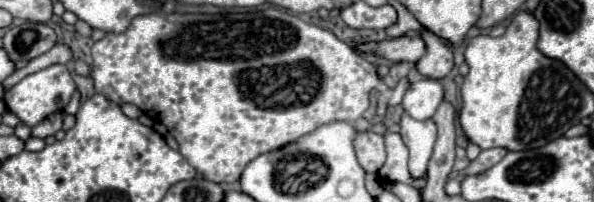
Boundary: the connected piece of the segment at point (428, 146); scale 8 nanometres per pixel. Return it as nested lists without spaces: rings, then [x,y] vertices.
[[[403,113],[399,127],[401,127],[401,137],[411,153],[409,171],[413,177],[423,177],[427,173],[427,161],[431,159],[433,145],[437,139],[437,125],[433,123],[433,119],[417,121]]]

